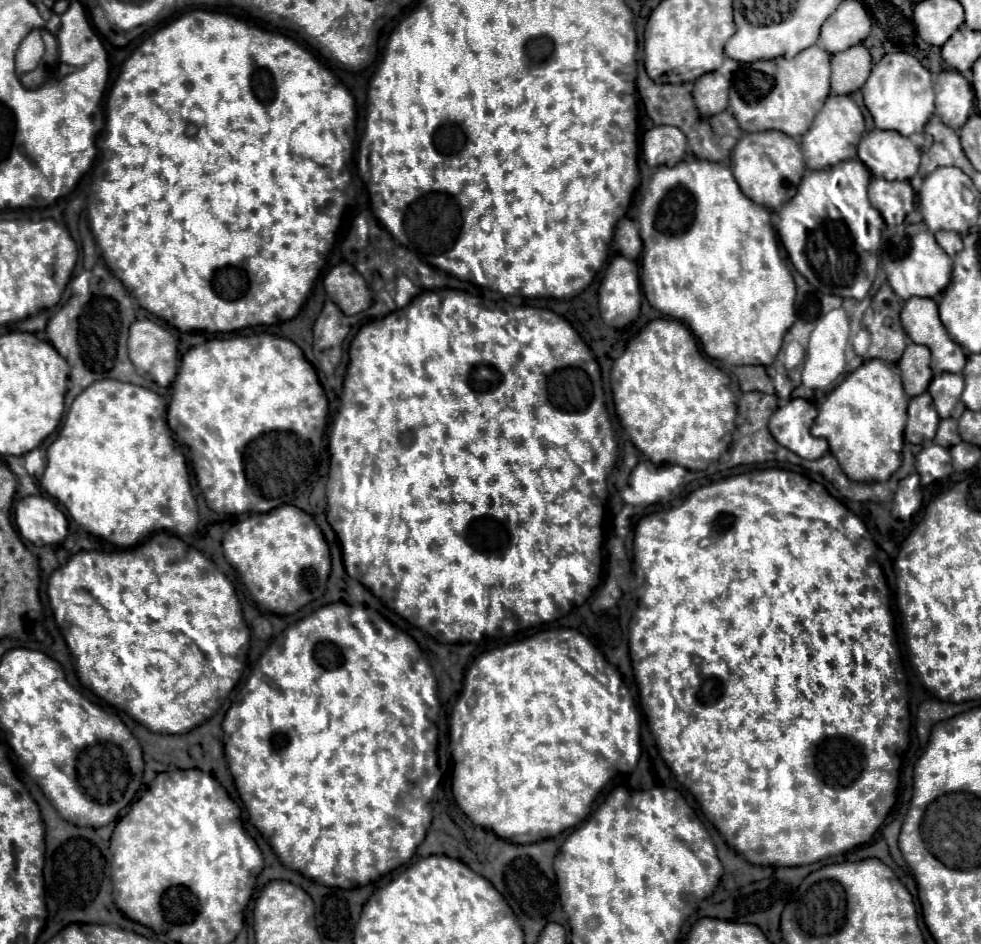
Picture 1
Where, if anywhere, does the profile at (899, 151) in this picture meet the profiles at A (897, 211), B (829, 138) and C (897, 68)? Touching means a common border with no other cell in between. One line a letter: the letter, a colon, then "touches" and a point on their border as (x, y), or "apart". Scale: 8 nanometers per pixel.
A: touches (892, 180)
B: touches (859, 141)
C: touches (893, 130)

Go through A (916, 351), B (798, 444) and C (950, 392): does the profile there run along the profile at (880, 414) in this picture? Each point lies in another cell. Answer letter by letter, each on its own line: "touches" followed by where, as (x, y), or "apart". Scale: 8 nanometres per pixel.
A: touches (902, 382)
B: touches (815, 435)
C: apart

